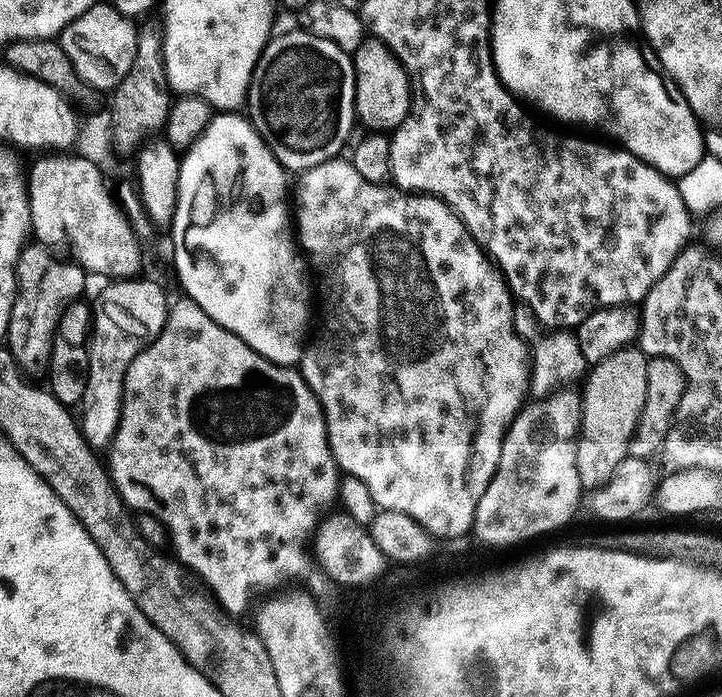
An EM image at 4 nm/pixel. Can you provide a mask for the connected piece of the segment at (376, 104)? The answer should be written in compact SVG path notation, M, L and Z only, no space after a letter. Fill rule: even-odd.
M366 38L358 46L358 50L351 53L352 79L356 81L356 95L354 99L354 116L368 127L367 131L372 134L388 134L403 122L408 113L410 103L410 89L408 76L400 65L400 60L389 50L381 40Z

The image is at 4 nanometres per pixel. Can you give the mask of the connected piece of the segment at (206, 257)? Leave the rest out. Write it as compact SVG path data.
M221 111L209 119L208 124L201 130L199 136L187 146L186 151L179 157L179 172L176 180L176 206L180 209L174 212L170 225L172 232L172 264L176 267L176 276L184 287L183 295L190 299L206 313L214 322L230 330L246 346L274 364L285 366L299 365L306 343L304 331L308 328L308 315L314 312L314 288L310 283L310 272L305 261L298 255L298 244L294 239L293 229L290 227L290 204L284 199L290 196L289 173L276 161L276 155L268 148L268 143L260 137L252 127L252 121L236 112Z

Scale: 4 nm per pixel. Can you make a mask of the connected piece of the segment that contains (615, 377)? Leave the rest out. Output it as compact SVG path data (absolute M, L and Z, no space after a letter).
M629 346L587 369L583 381L584 401L578 404L578 439L575 441L581 485L605 481L627 455L632 433L635 433L640 411L644 408L648 361L649 357L639 347Z

